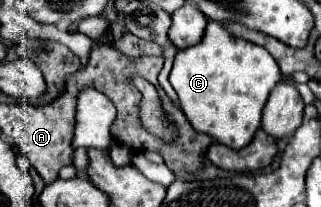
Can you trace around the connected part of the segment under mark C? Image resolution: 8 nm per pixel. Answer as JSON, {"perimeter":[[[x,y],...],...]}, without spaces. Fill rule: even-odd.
{"perimeter":[[[209,20],[203,40],[177,52],[169,82],[179,96],[181,110],[197,132],[209,134],[217,142],[239,150],[253,140],[261,126],[261,112],[269,92],[281,78],[283,74],[275,58],[265,48],[243,42],[231,36],[221,24]]]}

